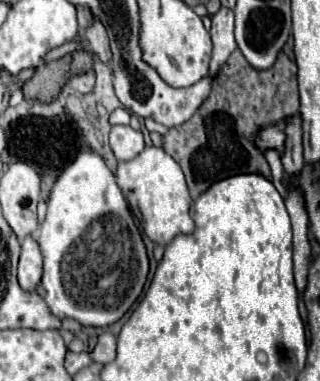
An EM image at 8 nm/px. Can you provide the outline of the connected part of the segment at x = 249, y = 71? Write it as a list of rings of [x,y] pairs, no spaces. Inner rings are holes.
[[[237,48],[213,78],[213,90],[201,108],[181,126],[169,128],[163,136],[163,150],[185,172],[191,198],[205,192],[213,182],[233,174],[259,172],[271,178],[271,170],[263,154],[253,146],[253,138],[261,126],[273,124],[285,116],[299,112],[297,66],[283,52],[269,70],[255,70]]]

